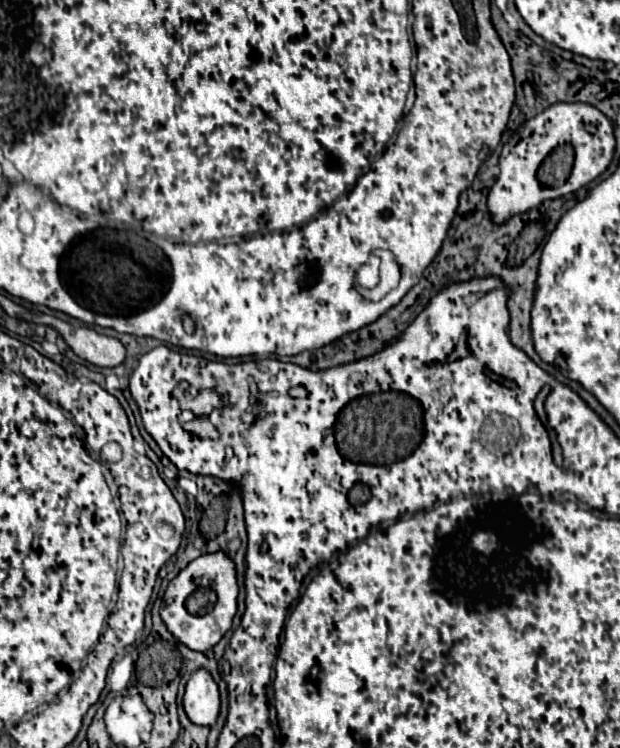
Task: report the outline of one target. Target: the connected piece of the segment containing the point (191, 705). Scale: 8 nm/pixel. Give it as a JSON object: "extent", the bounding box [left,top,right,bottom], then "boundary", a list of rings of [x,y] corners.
{"extent":[184,669,220,725],"boundary":[[[198,669],[190,675],[184,693],[184,711],[196,725],[212,725],[220,711],[220,689],[210,671]]]}

